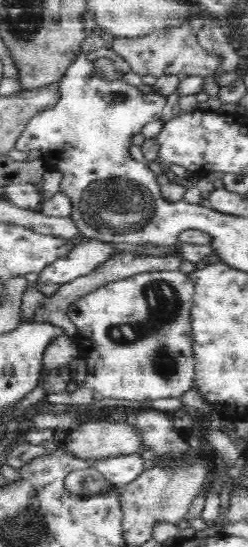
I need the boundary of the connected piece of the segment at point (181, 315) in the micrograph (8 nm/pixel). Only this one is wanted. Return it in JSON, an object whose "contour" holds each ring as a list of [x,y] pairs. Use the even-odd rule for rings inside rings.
{"contour":[[[147,270],[117,282],[109,282],[75,302],[69,312],[78,328],[79,338],[89,347],[85,350],[86,376],[73,392],[55,394],[49,402],[59,406],[91,406],[99,400],[137,400],[151,402],[158,398],[179,397],[193,388],[195,376],[194,339],[191,334],[193,284],[180,271]]]}

